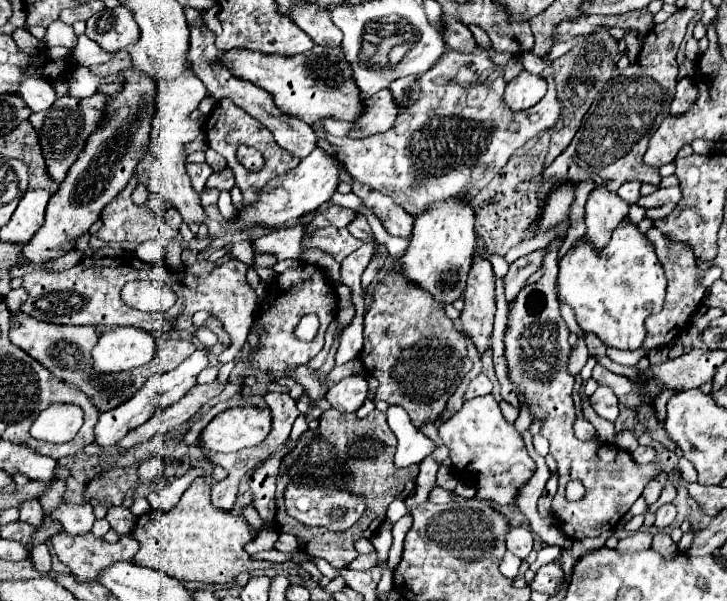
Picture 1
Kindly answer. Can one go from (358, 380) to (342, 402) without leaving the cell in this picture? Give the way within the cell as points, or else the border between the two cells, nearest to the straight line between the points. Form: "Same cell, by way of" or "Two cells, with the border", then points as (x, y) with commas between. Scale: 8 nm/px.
Same cell, by way of (349, 391)

